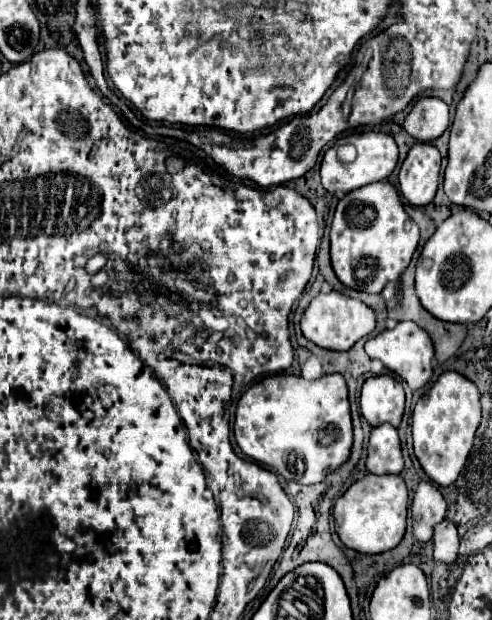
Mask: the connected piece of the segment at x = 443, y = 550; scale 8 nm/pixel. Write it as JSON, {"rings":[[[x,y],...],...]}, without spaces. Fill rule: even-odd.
{"rings":[[[442,520],[436,528],[434,528],[434,560],[438,562],[446,562],[452,564],[458,558],[458,546],[460,546],[460,536],[456,530],[454,522]]]}

